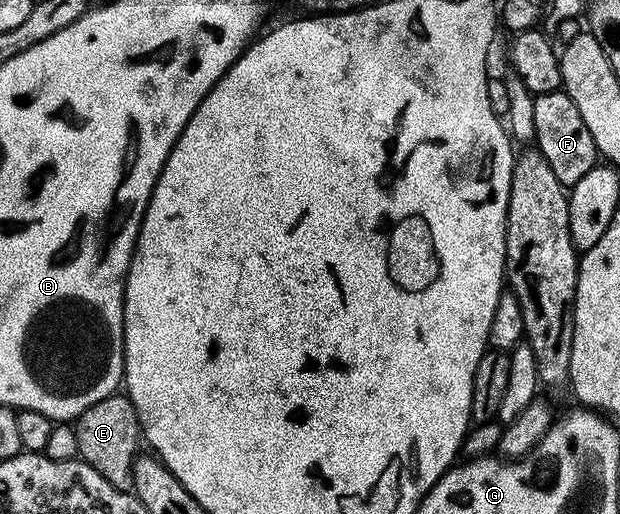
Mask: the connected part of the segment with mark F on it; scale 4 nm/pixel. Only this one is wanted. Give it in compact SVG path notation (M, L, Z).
M563 89L542 93L534 98L534 140L535 150L550 161L550 169L554 169L554 177L565 189L571 189L590 173L590 169L598 166L598 152L594 145L594 137L590 137L590 129L586 129L586 121L582 121L582 113L578 113L578 105L570 101Z

